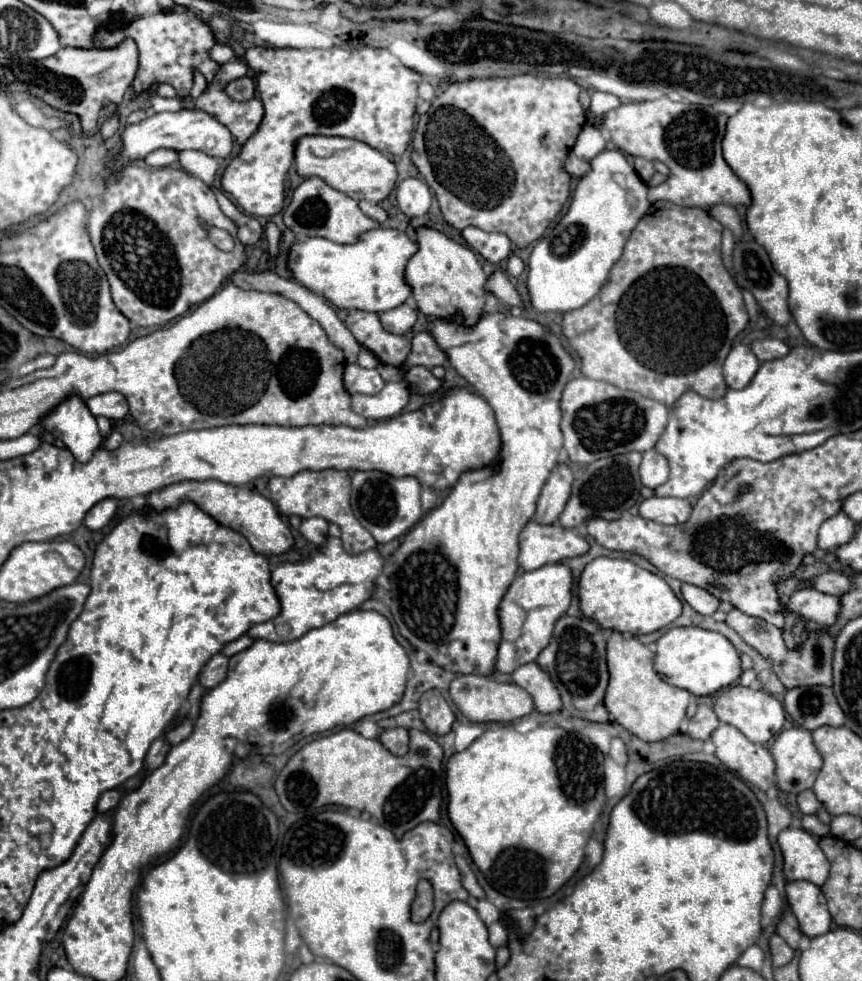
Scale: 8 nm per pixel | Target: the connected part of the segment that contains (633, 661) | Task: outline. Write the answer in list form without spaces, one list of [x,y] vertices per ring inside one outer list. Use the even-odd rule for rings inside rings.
[[[612,632],[608,640],[610,682],[604,704],[618,724],[622,724],[628,732],[644,742],[656,742],[676,734],[692,698],[690,692],[664,682],[658,672],[654,672],[652,664],[654,652],[648,646],[644,646],[634,636],[622,636],[620,632]]]

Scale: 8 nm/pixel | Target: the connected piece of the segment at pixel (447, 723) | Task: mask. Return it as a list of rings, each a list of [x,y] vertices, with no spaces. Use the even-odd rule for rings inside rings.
[[[428,690],[420,698],[420,718],[428,732],[432,734],[448,734],[454,722],[454,712],[438,690]]]

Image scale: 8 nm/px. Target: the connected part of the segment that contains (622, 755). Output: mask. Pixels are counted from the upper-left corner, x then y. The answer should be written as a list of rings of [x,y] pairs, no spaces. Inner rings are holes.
[[[614,738],[612,740],[612,746],[610,746],[610,758],[614,762],[618,762],[620,766],[626,766],[628,764],[628,756],[626,756],[626,746],[620,738]]]

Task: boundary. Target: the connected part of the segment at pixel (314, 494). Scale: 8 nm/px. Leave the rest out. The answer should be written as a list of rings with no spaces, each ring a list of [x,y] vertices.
[[[302,470],[290,478],[270,478],[268,482],[270,496],[274,504],[278,506],[278,512],[282,516],[322,516],[328,522],[334,522],[342,530],[342,542],[344,550],[348,554],[362,554],[366,550],[376,548],[376,540],[358,524],[354,514],[350,512],[350,474],[342,470]]]

